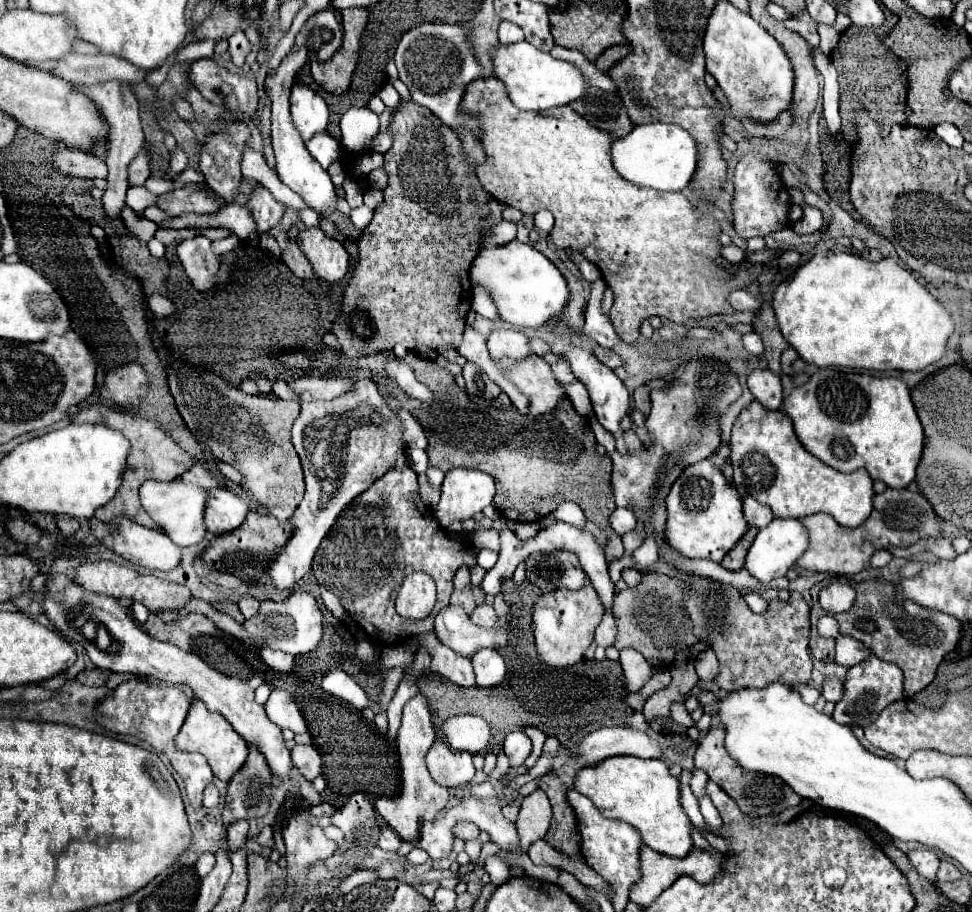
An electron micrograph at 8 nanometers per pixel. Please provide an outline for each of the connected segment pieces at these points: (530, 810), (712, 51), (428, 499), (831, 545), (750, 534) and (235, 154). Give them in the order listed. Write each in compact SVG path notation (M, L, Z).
M533 791L523 799L519 817L517 817L517 835L519 835L519 849L515 853L527 853L527 849L537 841L543 839L551 823L551 805L545 793Z
M717 1L709 19L707 19L707 29L703 37L703 53L705 53L705 63L707 71L717 79L719 87L723 89L725 97L729 99L729 109L735 117L753 117L757 121L769 121L777 117L781 111L789 109L791 93L793 93L793 73L791 73L791 63L787 61L787 55L771 37L765 33L765 29L745 11L739 11L735 5L729 1Z
M419 475L419 497L421 497L421 501L423 501L427 507L435 509L437 503L439 503L439 495L441 495L441 491L439 491L439 489L433 489L425 475Z
M885 489L883 493L873 497L873 513L869 519L855 527L843 527L835 523L829 513L815 513L801 519L803 525L809 529L811 545L809 551L797 561L801 569L811 569L819 573L833 573L833 575L855 575L869 567L869 559L879 549L889 547L909 547L921 539L939 539L943 537L941 519L935 515L931 503L921 493L913 493L909 489Z
M751 527L751 529L745 533L745 537L723 557L721 565L723 565L725 569L729 569L729 571L739 571L739 569L745 565L745 555L747 555L747 551L749 551L755 535L757 535L757 529Z
M223 121L225 129L221 133L211 133L209 139L205 141L205 145L199 151L199 171L205 177L205 183L227 203L233 203L235 197L239 195L239 185L241 185L241 157L243 157L243 149L249 145L249 137L251 131L247 127L247 123L243 121Z

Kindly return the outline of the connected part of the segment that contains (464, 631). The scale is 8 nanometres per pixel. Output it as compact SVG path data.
M449 605L441 609L435 617L435 635L443 645L451 647L459 655L471 657L475 649L481 649L481 647L499 649L507 645L511 625L513 625L513 619L497 621L495 629L487 631L473 625L469 615L461 607Z

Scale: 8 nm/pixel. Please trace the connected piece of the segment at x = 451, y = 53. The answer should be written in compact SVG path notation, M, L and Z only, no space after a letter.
M423 23L407 31L395 51L395 63L399 79L409 87L415 103L431 109L445 125L455 133L463 133L461 145L469 165L475 169L483 161L483 149L477 139L477 121L471 115L463 115L461 97L465 87L481 77L481 65L473 57L469 43L469 25L445 25L445 23Z

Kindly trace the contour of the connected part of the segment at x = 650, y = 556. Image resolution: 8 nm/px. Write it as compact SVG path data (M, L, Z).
M649 535L649 537L645 539L645 543L643 543L639 549L635 549L633 559L637 561L637 565L639 565L641 571L647 571L647 569L659 559L659 555L657 555L657 545L655 545L653 535Z

